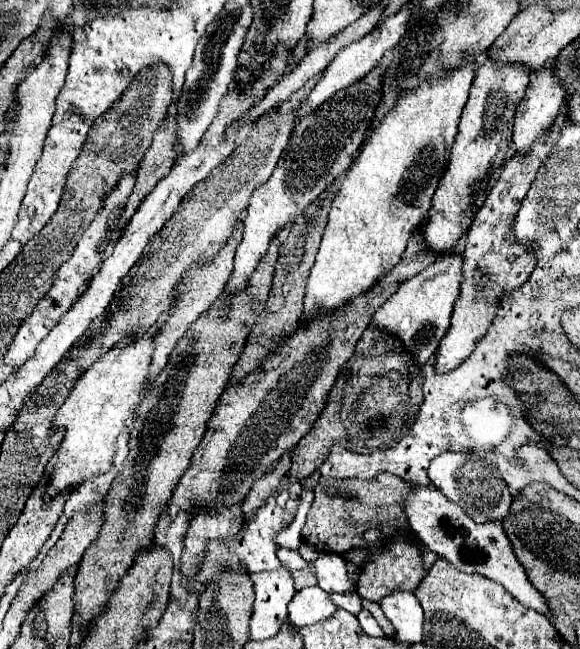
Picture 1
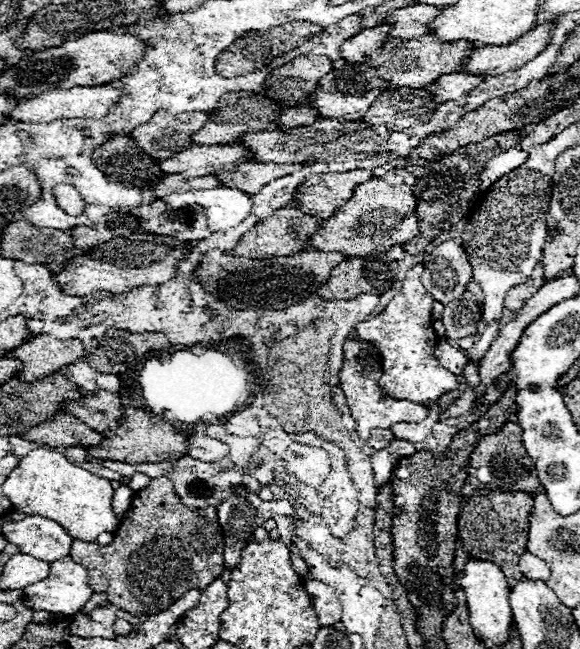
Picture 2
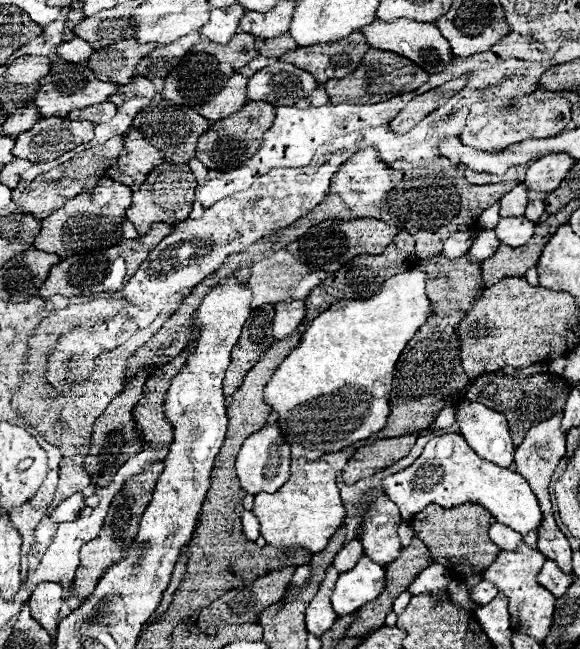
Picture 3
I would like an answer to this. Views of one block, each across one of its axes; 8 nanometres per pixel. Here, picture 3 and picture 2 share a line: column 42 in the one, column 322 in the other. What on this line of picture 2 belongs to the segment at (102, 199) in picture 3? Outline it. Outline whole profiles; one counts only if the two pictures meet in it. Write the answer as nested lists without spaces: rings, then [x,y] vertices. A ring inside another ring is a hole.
[[[394,168],[380,178],[366,180],[360,184],[352,198],[338,210],[334,216],[320,220],[320,230],[310,236],[310,246],[320,252],[342,252],[346,256],[368,256],[370,252],[388,252],[396,244],[404,244],[418,236],[418,218],[416,218],[416,196],[412,188],[416,176],[408,170]]]

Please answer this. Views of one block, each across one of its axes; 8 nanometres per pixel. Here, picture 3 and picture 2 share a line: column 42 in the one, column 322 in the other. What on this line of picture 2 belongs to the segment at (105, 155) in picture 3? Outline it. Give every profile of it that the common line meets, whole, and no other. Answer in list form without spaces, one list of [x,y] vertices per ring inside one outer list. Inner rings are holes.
[[[368,170],[310,174],[294,192],[294,206],[316,218],[332,216],[352,196],[354,188],[372,178]]]

